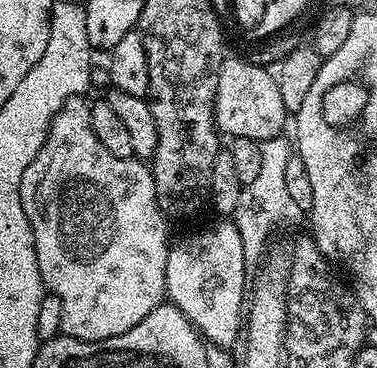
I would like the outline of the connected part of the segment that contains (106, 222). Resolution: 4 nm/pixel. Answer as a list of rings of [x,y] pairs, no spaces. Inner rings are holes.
[[[82,97],[67,100],[58,114],[51,119],[51,129],[33,162],[25,166],[25,174],[21,174],[21,206],[29,218],[29,226],[33,230],[33,242],[37,254],[37,266],[43,279],[44,289],[50,295],[61,298],[63,307],[62,335],[72,336],[85,342],[101,342],[105,338],[117,338],[117,334],[125,334],[125,330],[133,330],[141,318],[145,318],[157,305],[164,303],[167,296],[166,260],[169,249],[167,242],[168,217],[164,216],[159,208],[155,193],[155,180],[151,177],[151,169],[144,161],[138,158],[117,158],[101,146],[97,134],[93,134],[91,125],[91,104]]]

